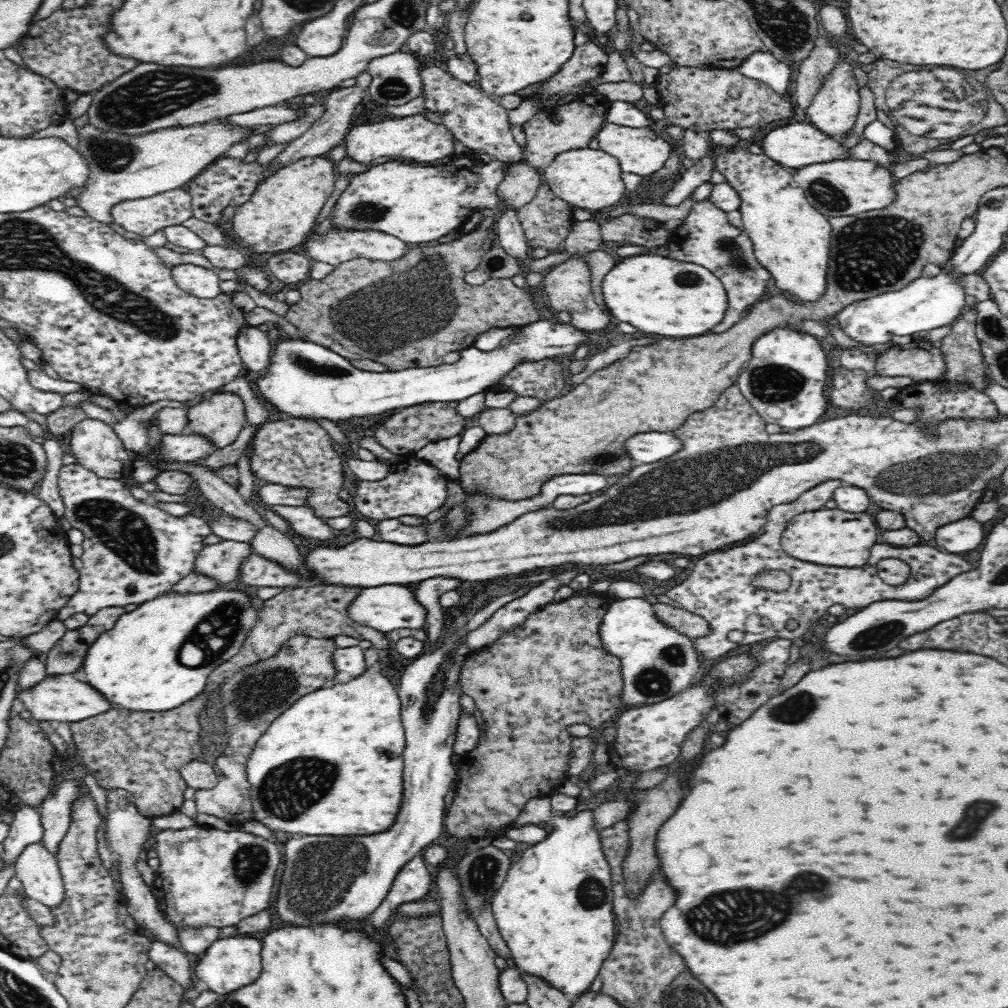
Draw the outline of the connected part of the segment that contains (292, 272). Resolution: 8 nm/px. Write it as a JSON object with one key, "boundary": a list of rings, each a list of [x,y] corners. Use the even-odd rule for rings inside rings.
{"boundary":[[[295,249],[274,253],[268,258],[267,263],[268,270],[276,276],[276,280],[297,286],[309,279],[313,261]]]}

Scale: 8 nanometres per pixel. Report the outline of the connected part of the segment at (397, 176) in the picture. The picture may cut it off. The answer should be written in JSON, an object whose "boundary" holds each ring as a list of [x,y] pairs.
{"boundary":[[[456,155],[445,165],[433,166],[430,163],[402,163],[396,161],[385,162],[370,167],[363,173],[354,175],[349,180],[346,189],[340,195],[332,208],[332,227],[342,227],[352,230],[378,230],[406,242],[410,246],[431,246],[436,244],[441,236],[466,222],[468,216],[481,208],[493,208],[499,198],[496,194],[497,186],[506,174],[505,163],[493,159],[480,166],[471,159],[459,159]]]}

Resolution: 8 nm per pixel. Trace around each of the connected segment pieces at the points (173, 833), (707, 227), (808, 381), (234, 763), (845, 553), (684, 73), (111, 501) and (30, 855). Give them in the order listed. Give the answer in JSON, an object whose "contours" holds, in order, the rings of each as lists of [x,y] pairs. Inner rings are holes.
{"contours":[[[[195,825],[185,830],[162,830],[160,834],[156,834],[156,844],[154,846],[153,855],[157,856],[160,864],[159,869],[155,872],[155,880],[152,885],[152,893],[156,897],[158,908],[160,912],[165,916],[168,922],[174,924],[177,930],[184,927],[203,927],[203,926],[216,926],[218,928],[224,928],[224,926],[236,926],[240,920],[260,912],[260,910],[266,910],[272,902],[272,888],[274,888],[274,876],[276,876],[276,870],[278,870],[278,864],[280,864],[280,850],[278,846],[268,842],[260,836],[254,836],[254,834],[248,834],[248,832],[242,830],[224,831],[216,830],[214,828],[203,827],[202,825]]],[[[707,199],[693,204],[683,223],[670,234],[665,247],[668,256],[672,256],[674,260],[703,266],[721,280],[727,292],[727,308],[724,320],[716,328],[712,328],[712,332],[724,332],[736,324],[742,318],[742,312],[762,298],[772,278],[770,271],[756,259],[752,241],[746,231],[730,224],[727,213],[716,208]]],[[[776,328],[760,336],[751,347],[753,358],[737,378],[742,395],[767,423],[778,424],[783,432],[794,432],[816,424],[830,409],[824,396],[830,366],[817,338],[792,328]]],[[[292,636],[274,656],[240,668],[238,674],[228,678],[228,682],[222,686],[222,708],[226,716],[225,728],[228,728],[230,738],[224,752],[213,765],[217,776],[216,787],[196,791],[193,796],[198,813],[233,821],[253,818],[254,814],[250,814],[252,804],[246,760],[252,754],[258,738],[268,730],[276,716],[280,716],[280,712],[290,708],[298,698],[322,688],[328,680],[334,680],[337,670],[332,656],[336,648],[334,639]]],[[[822,508],[804,512],[790,519],[782,534],[781,545],[788,556],[804,563],[822,564],[827,567],[854,568],[868,562],[870,548],[876,544],[878,528],[865,512],[850,513],[839,508]]],[[[677,65],[667,74],[658,73],[655,86],[662,102],[664,122],[682,127],[684,130],[691,129],[698,134],[707,135],[714,129],[732,131],[738,128],[753,128],[757,132],[768,124],[772,125],[772,122],[783,122],[792,116],[792,103],[788,97],[772,90],[765,82],[747,77],[739,69],[702,70],[700,67]]],[[[80,464],[63,466],[58,476],[58,490],[64,503],[61,518],[70,523],[70,527],[84,533],[82,542],[83,567],[79,570],[80,584],[78,592],[66,602],[58,612],[58,620],[66,620],[76,614],[89,618],[100,610],[110,607],[125,607],[127,604],[142,604],[170,591],[177,582],[193,572],[196,557],[205,547],[202,540],[210,532],[210,525],[203,517],[194,515],[174,516],[159,509],[150,501],[141,502],[132,495],[130,486],[123,480],[99,478]]],[[[42,844],[24,848],[15,862],[15,876],[24,885],[26,896],[48,906],[57,907],[63,901],[64,881],[53,856]]]]}

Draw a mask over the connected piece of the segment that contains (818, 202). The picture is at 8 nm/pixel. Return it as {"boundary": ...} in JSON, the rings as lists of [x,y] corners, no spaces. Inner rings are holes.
{"boundary":[[[846,158],[830,160],[796,169],[794,180],[804,189],[808,202],[827,217],[852,216],[866,211],[884,208],[894,202],[896,196],[890,165],[878,165],[874,161]]]}

